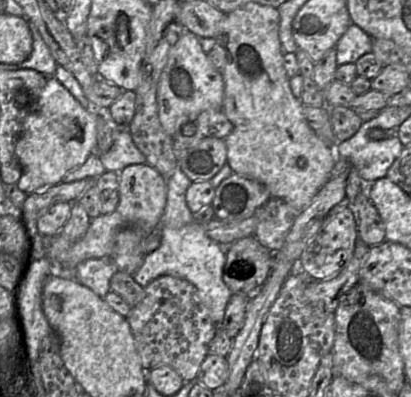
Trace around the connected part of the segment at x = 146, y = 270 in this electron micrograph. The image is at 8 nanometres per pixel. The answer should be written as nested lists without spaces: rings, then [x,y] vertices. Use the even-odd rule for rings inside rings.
[[[177,165],[172,175],[166,180],[167,203],[156,228],[161,233],[160,246],[145,255],[142,266],[132,277],[143,288],[163,275],[171,275],[188,281],[196,287],[212,320],[219,325],[224,319],[227,304],[233,294],[223,280],[226,254],[217,242],[204,233],[202,225],[195,222],[193,213],[186,204],[186,191],[191,183],[192,181]]]

